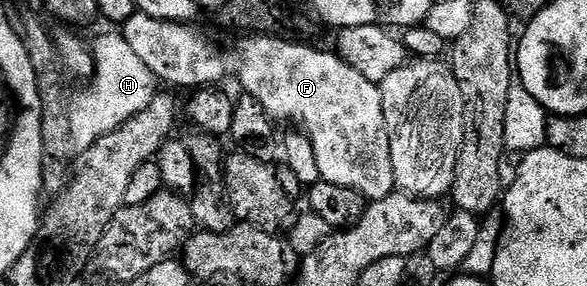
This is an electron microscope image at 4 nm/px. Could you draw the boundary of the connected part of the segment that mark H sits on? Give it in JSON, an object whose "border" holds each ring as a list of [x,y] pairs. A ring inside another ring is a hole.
{"border":[[[121,32],[106,33],[98,42],[93,42],[94,75],[89,78],[87,89],[73,94],[69,102],[72,139],[78,151],[87,149],[96,139],[116,131],[128,119],[132,119],[148,103],[152,103],[156,92],[156,79],[148,67],[128,47]]]}

